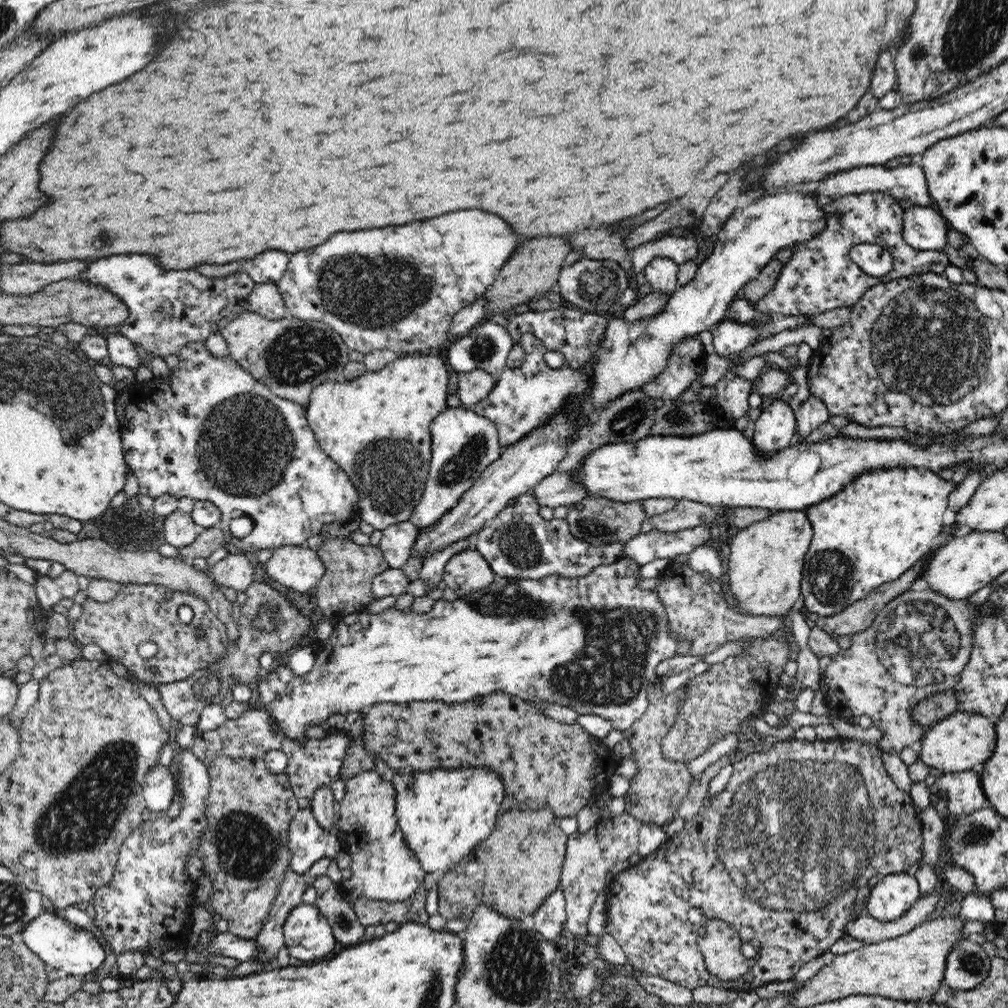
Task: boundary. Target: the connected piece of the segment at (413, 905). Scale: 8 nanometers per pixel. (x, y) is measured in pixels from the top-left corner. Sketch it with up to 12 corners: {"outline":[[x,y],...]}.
{"outline":[[420,888],[404,902],[360,897],[352,902],[358,922],[382,927],[426,925],[427,892]]}

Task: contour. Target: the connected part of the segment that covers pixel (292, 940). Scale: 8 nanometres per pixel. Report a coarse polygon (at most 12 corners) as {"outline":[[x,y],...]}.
{"outline":[[315,903],[295,906],[283,935],[290,957],[322,961],[336,944]]}

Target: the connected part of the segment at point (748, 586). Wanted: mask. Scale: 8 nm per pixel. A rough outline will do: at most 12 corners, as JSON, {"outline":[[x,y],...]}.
{"outline":[[777,511],[730,542],[728,594],[746,616],[787,617],[813,528]]}

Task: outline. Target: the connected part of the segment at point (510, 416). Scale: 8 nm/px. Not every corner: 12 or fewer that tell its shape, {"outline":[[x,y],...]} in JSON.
{"outline":[[534,335],[472,408],[515,443],[587,387],[589,366],[553,369]]}

